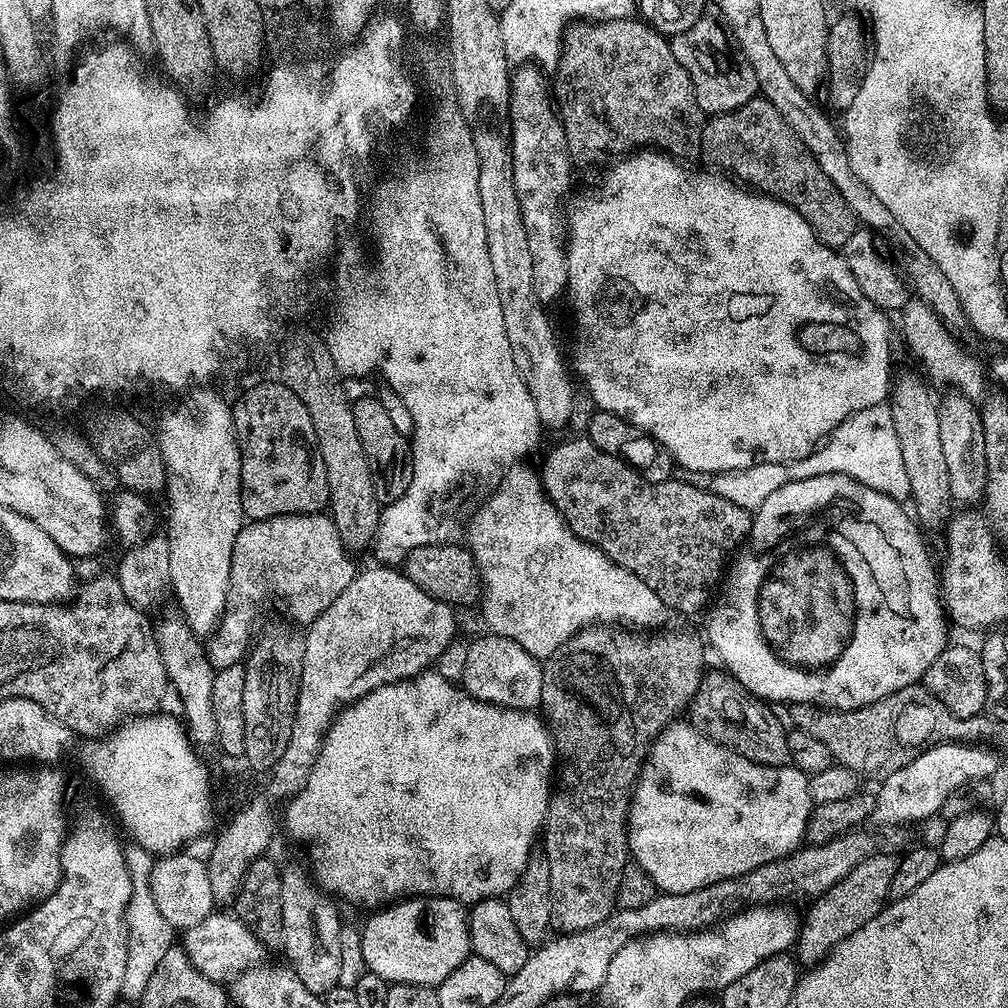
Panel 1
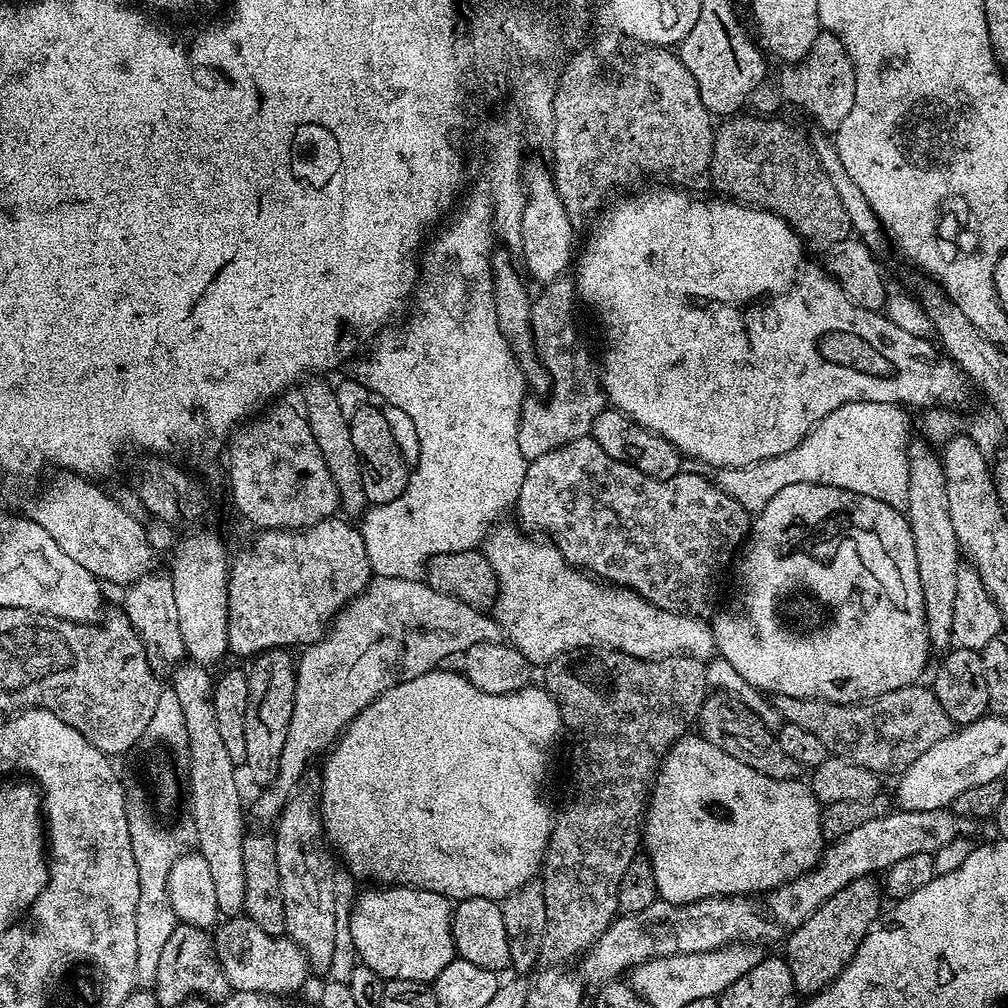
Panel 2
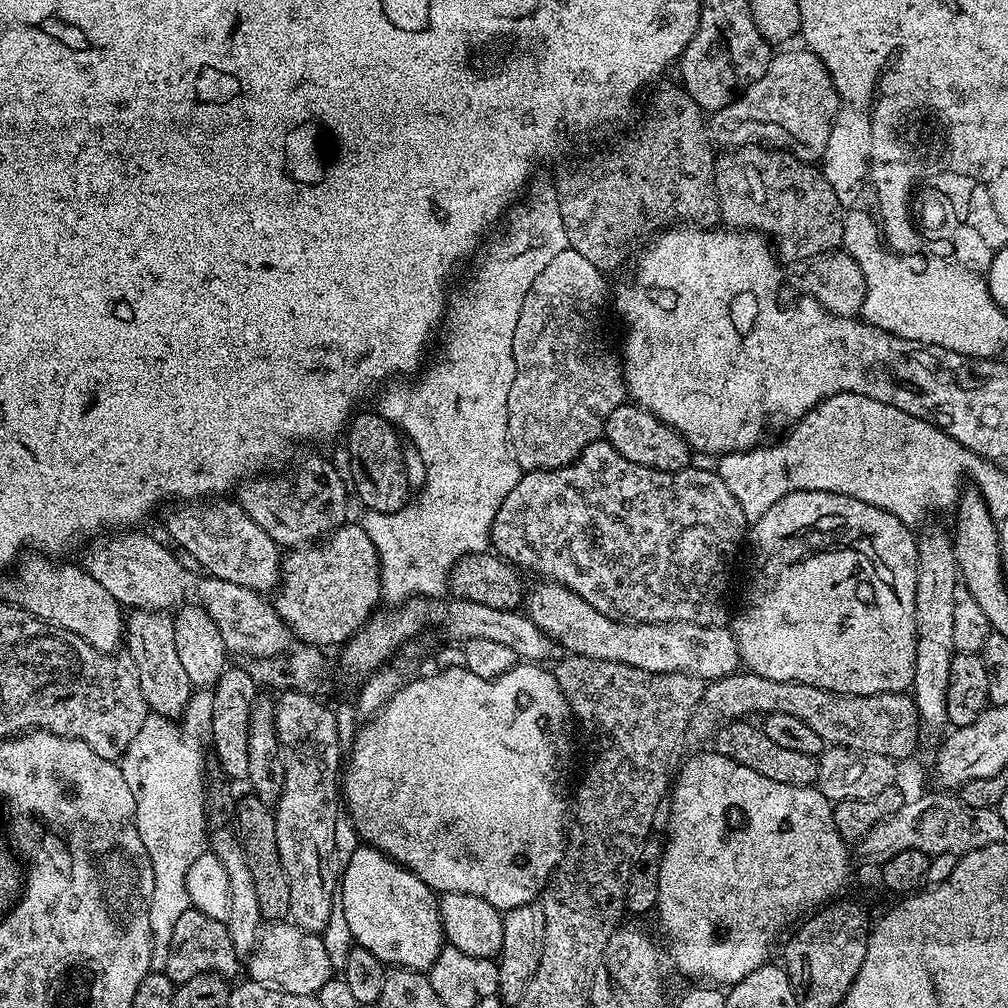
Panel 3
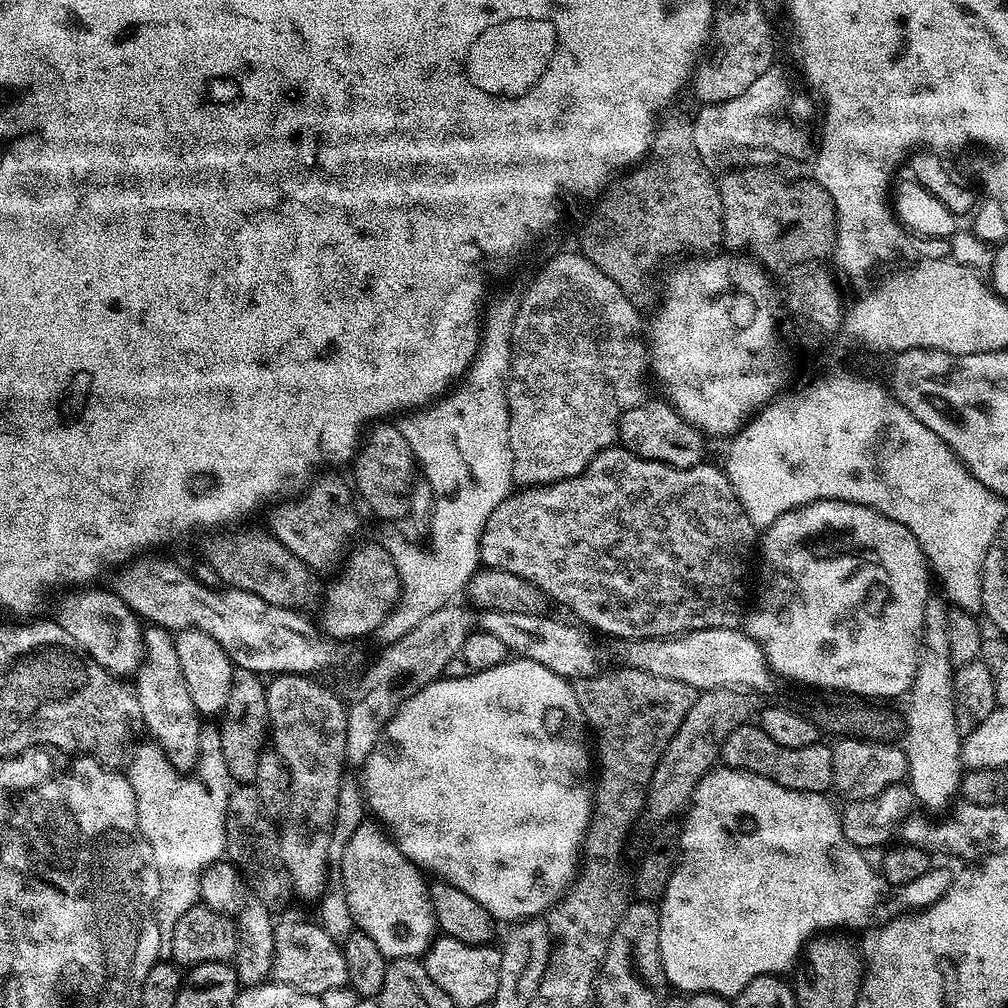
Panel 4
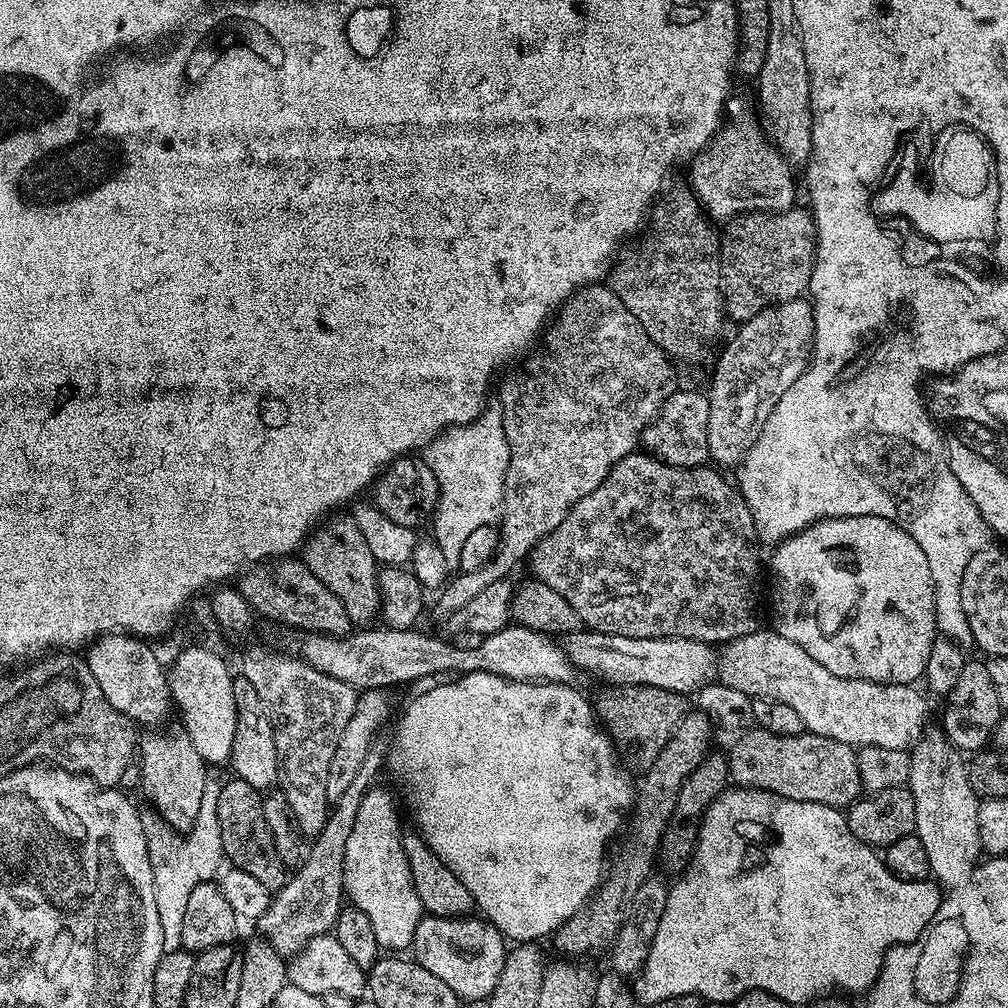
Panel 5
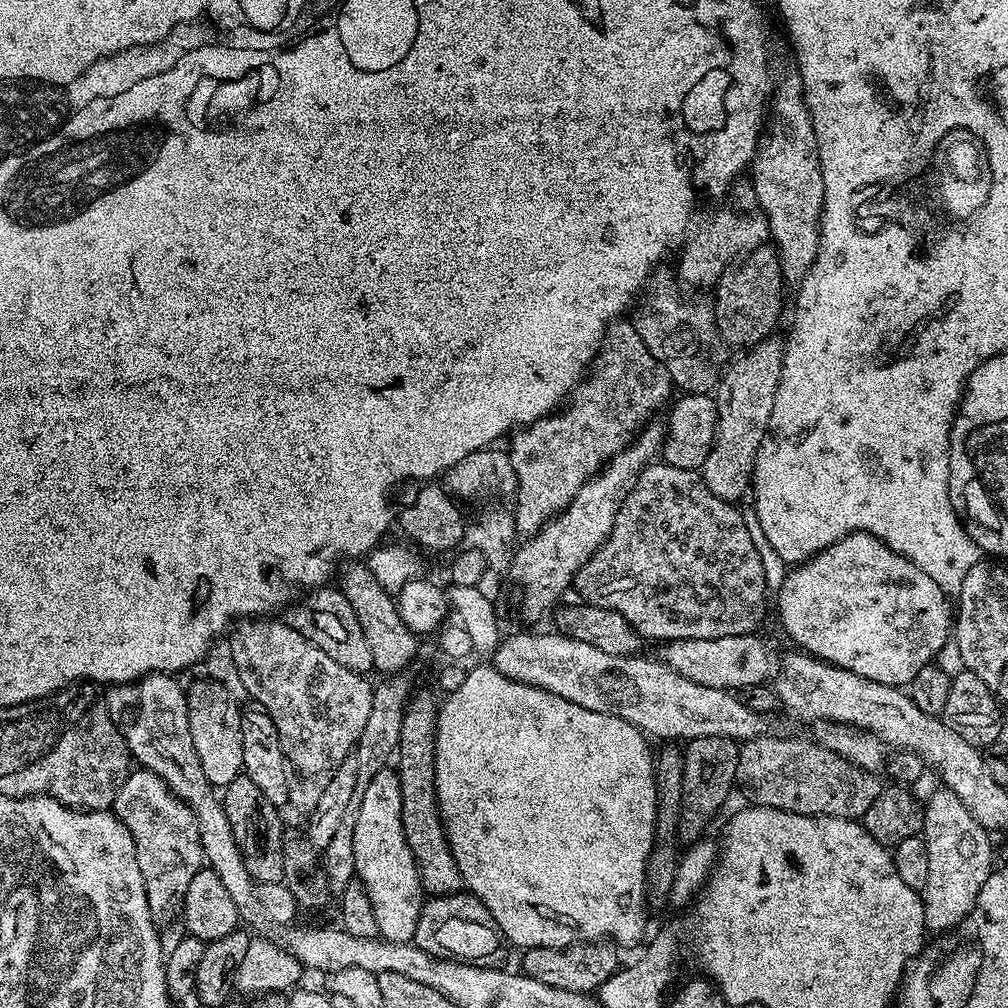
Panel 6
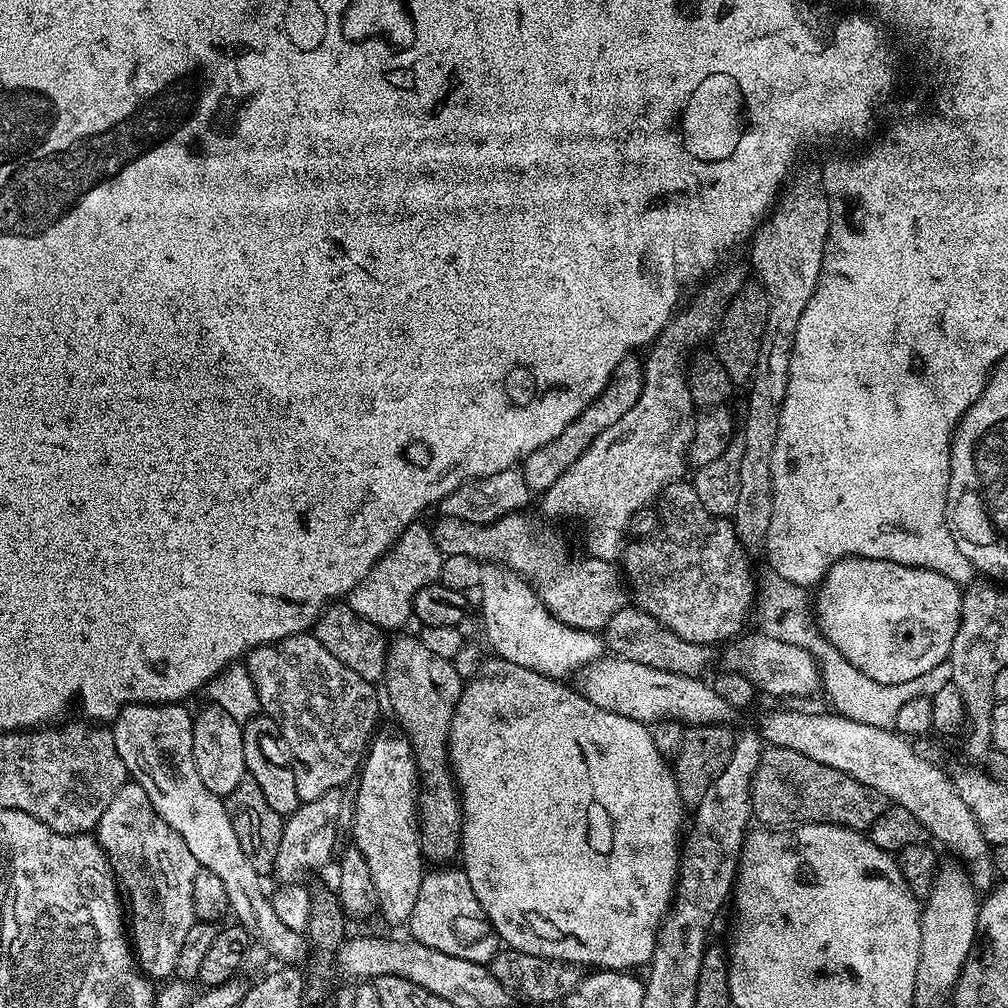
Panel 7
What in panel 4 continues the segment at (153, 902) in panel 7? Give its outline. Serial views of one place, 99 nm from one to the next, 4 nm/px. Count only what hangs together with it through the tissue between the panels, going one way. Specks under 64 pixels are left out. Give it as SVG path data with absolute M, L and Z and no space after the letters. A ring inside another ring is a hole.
M148 626L144 628L144 661L134 674L134 691L140 707L140 719L154 743L164 752L180 774L188 774L200 760L200 723L186 680L182 678L182 666L178 666L178 650L173 633L165 628Z

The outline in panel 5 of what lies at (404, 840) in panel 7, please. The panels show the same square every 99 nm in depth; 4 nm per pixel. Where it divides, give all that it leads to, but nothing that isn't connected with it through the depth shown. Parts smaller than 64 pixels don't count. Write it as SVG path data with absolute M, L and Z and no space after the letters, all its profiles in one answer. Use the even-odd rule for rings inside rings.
M372 786L364 793L361 805L356 811L354 826L350 826L350 838L346 841L346 858L342 862L342 870L345 897L358 910L362 910L366 918L370 918L370 926L374 926L374 938L378 938L381 949L411 949L418 924L426 913L418 898L418 890L414 890L414 878L410 878L408 853L404 851L400 816L396 813L396 808L392 805L392 796L386 789Z

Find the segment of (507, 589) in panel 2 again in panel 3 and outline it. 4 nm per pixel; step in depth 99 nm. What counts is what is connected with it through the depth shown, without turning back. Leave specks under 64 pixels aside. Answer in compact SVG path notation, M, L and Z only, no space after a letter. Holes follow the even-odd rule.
M558 582L552 584L536 584L533 588L527 589L526 595L522 600L522 608L526 613L528 620L534 622L534 626L538 626L538 630L542 630L549 640L560 644L565 648L564 652L571 655L586 655L587 658L610 659L612 662L622 662L626 666L634 666L645 671L651 669L670 669L670 668L688 668L692 676L698 676L705 682L721 680L724 676L733 675L741 667L740 655L736 649L736 640L732 637L731 631L727 627L722 628L703 628L697 624L633 624L627 620L611 620L606 614L602 614L598 610L594 610L594 606L590 606L578 594L571 592L566 586L562 586Z

